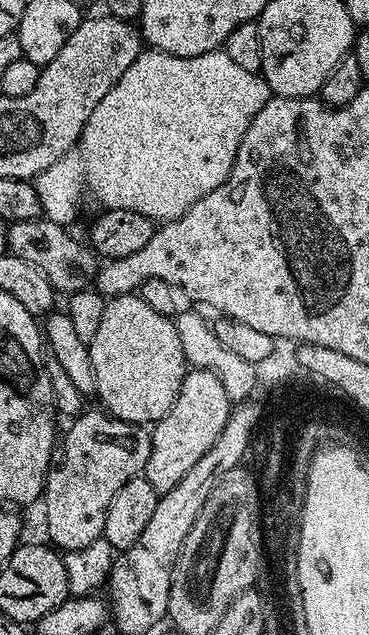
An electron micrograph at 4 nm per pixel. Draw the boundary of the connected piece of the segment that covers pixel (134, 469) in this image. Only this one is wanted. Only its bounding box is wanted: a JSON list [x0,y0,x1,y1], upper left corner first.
[40,410,150,553]

